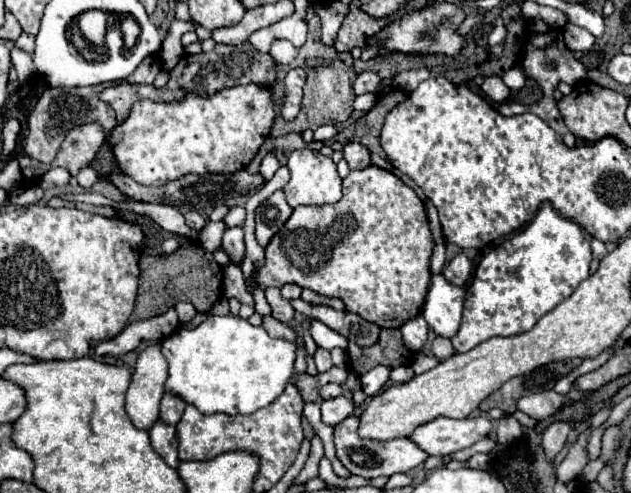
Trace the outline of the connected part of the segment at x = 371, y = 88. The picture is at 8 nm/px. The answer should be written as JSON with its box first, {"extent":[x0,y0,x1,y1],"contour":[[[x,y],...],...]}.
{"extent":[354,73,382,93],"contour":[[[362,73],[358,75],[356,83],[354,83],[354,91],[360,93],[378,93],[378,89],[382,87],[382,79],[376,73]]]}

